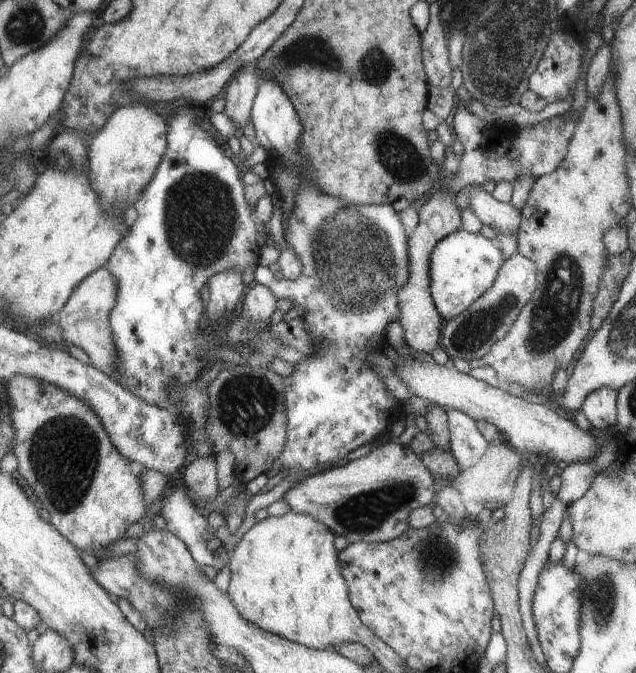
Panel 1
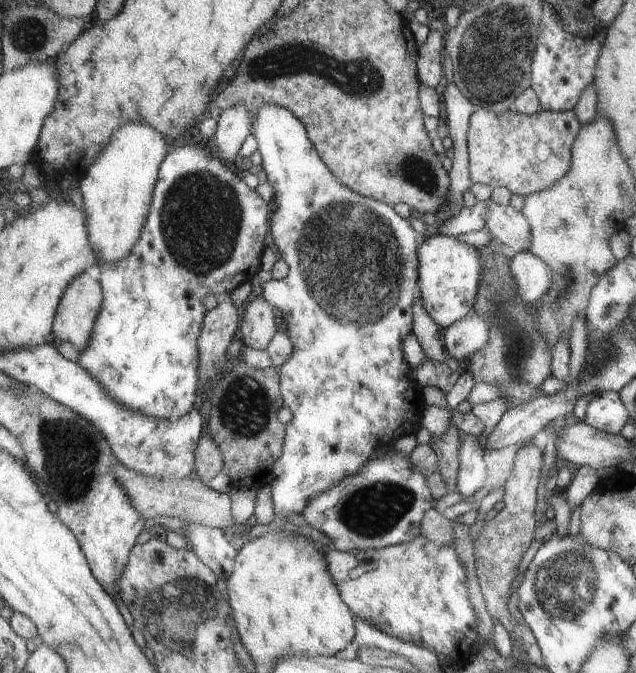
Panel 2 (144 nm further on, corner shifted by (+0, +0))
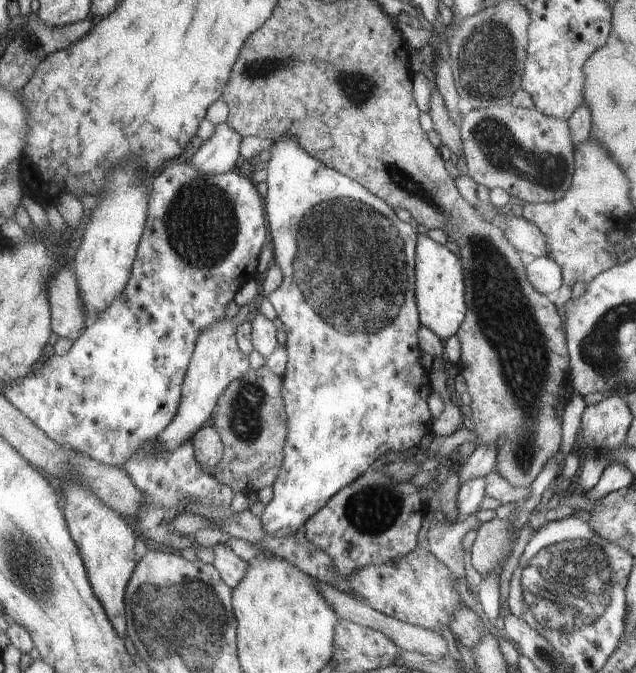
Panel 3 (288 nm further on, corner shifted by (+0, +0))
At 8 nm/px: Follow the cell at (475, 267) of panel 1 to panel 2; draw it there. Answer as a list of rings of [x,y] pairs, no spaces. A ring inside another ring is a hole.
[[[437,234],[421,244],[421,280],[419,280],[419,298],[423,298],[429,314],[447,330],[455,322],[469,316],[477,304],[477,294],[481,292],[481,278],[485,276],[485,258],[481,250],[469,246],[467,242]]]

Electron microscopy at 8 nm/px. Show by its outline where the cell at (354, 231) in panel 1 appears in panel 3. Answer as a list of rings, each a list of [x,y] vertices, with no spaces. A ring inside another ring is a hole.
[[[283,134],[275,140],[271,140],[273,146],[269,148],[271,158],[269,158],[269,192],[265,198],[265,208],[269,214],[269,226],[271,226],[271,236],[273,236],[273,262],[277,262],[281,268],[285,268],[285,284],[273,292],[267,294],[265,298],[269,300],[269,304],[273,306],[277,318],[283,324],[283,332],[287,336],[287,370],[283,374],[283,382],[285,382],[285,406],[289,412],[289,440],[285,446],[285,464],[281,468],[281,474],[277,478],[275,486],[275,498],[273,502],[267,506],[263,518],[263,526],[267,530],[267,534],[275,534],[275,536],[295,536],[295,532],[301,526],[307,526],[307,522],[321,512],[331,498],[341,492],[345,486],[353,484],[355,480],[359,480],[361,476],[365,476],[369,470],[377,468],[381,464],[381,458],[389,452],[405,452],[411,446],[419,446],[423,442],[423,438],[431,432],[431,424],[433,424],[433,416],[429,412],[429,396],[433,394],[433,382],[429,378],[429,372],[423,368],[419,356],[421,356],[421,340],[419,340],[419,330],[423,326],[421,322],[421,308],[419,308],[419,278],[417,278],[417,248],[419,248],[419,234],[413,224],[401,222],[397,218],[397,210],[393,206],[389,206],[383,198],[379,198],[377,194],[373,194],[369,188],[365,188],[363,184],[359,184],[357,180],[353,180],[351,176],[345,176],[343,172],[327,166],[323,160],[319,160],[317,156],[313,156],[303,144],[301,140],[297,140],[293,134]]]

